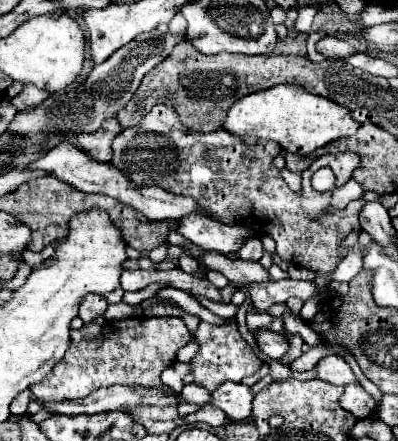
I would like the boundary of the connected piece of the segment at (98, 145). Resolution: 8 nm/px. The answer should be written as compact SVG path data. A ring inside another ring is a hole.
M106 118L96 132L80 134L78 144L90 158L98 162L108 162L110 160L110 142L114 140L114 134L118 134L118 130L120 130L118 118Z

